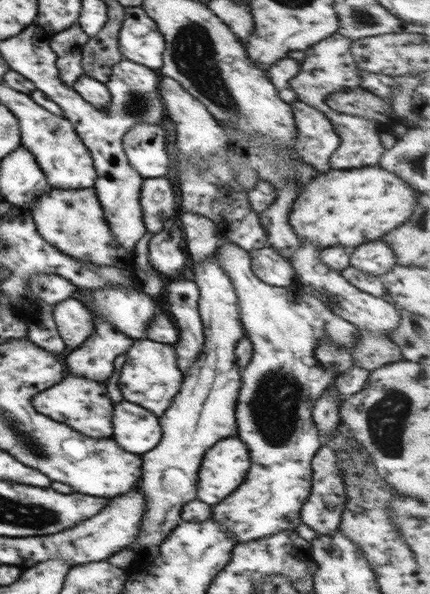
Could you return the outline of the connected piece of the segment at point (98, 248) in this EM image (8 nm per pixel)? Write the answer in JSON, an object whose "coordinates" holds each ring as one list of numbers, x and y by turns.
{"coordinates":[[94,187,76,190,51,188,35,199,27,210,35,222,39,235,66,256,98,266,115,266,126,276,134,274,133,251,127,251,124,247,120,247,114,240]]}

